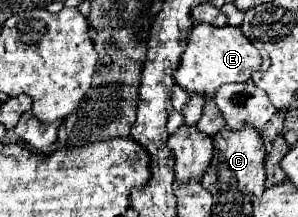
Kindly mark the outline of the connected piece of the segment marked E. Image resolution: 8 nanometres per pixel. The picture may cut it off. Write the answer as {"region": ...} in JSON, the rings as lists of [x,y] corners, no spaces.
{"region":[[[196,24],[192,36],[188,36],[188,50],[180,58],[180,68],[174,74],[174,80],[188,94],[214,96],[220,86],[228,82],[246,82],[254,70],[268,68],[268,56],[254,48],[240,28],[224,26],[214,28],[210,24]]]}

